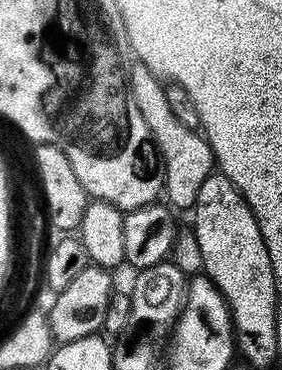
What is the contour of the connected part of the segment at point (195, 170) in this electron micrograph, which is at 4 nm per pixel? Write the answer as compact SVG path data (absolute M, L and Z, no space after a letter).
M137 61L129 67L129 92L135 101L135 109L139 109L143 121L147 121L147 129L153 143L157 146L157 153L161 156L163 168L163 195L168 206L196 208L199 189L207 177L214 174L215 160L213 151L209 148L209 140L200 130L183 125L171 105L167 101L165 83L147 65Z

